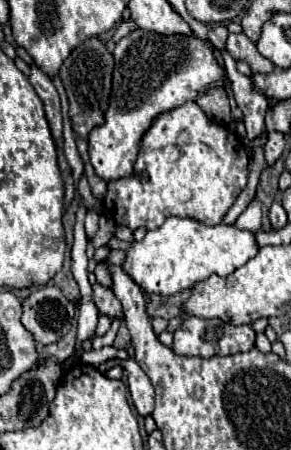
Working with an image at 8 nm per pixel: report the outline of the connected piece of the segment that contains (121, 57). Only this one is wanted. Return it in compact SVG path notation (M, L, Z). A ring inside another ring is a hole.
M135 29L117 43L113 57L113 93L105 115L105 125L95 127L87 141L95 173L105 181L131 175L141 149L141 139L157 115L189 101L197 101L211 87L211 83L219 83L227 91L231 87L213 55L211 43L195 35L163 37L151 31Z

